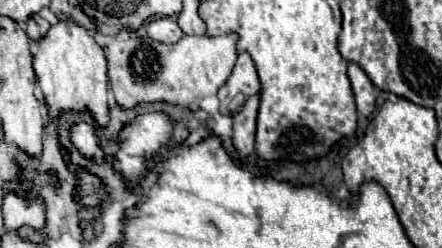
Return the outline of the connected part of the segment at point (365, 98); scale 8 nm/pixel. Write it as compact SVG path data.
M349 64L347 74L349 74L349 80L351 80L353 94L355 94L357 110L363 116L371 116L375 112L375 86L371 84L367 74L357 64Z

